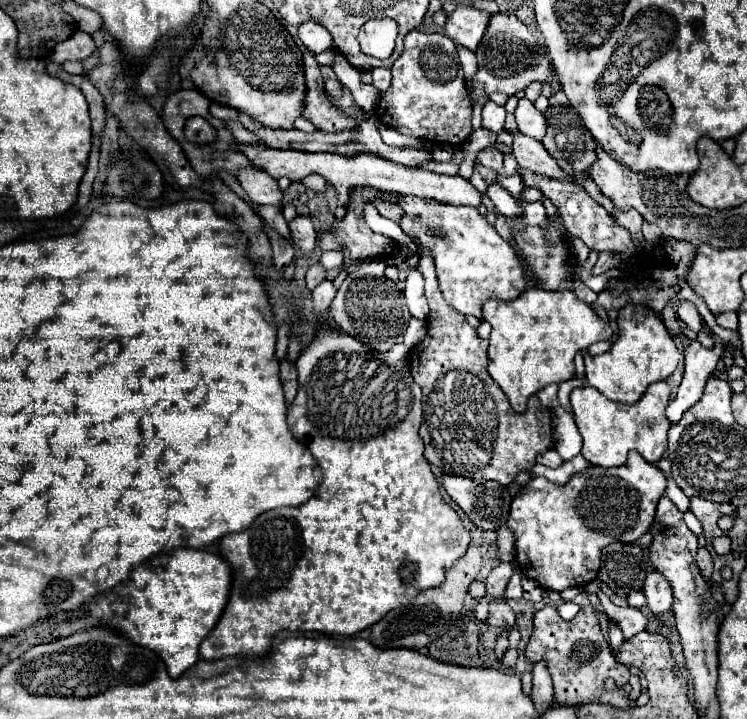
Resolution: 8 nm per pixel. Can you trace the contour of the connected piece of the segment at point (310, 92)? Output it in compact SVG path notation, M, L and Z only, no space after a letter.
M304 52L304 76L306 76L306 102L302 108L302 118L310 120L322 132L342 132L356 124L356 118L346 116L342 110L330 104L324 82L320 74L320 66L310 52Z

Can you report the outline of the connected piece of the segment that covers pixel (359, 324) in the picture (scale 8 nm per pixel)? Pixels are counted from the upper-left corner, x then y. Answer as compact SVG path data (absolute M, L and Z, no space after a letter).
M364 260L362 266L356 272L348 274L348 278L342 282L330 306L330 316L334 318L338 328L372 346L374 350L388 350L392 344L402 342L404 328L407 328L410 320L402 290L384 276L384 270L384 260Z

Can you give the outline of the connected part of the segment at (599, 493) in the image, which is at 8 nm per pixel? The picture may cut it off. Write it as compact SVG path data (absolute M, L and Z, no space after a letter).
M638 452L628 454L628 462L618 468L590 466L572 476L566 484L554 484L546 478L532 478L530 484L512 500L508 528L516 534L516 560L520 570L536 580L544 590L562 592L570 586L586 586L592 582L600 568L600 550L612 542L636 542L644 536L652 522L656 504L666 490L666 476L658 466L642 460Z

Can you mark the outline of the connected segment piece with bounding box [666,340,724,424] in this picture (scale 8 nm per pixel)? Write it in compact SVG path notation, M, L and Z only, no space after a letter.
M692 340L688 346L684 346L684 352L686 352L684 378L676 398L666 408L666 418L670 424L678 424L682 414L702 398L704 394L702 386L706 386L708 374L716 370L722 350L724 350L722 346L714 346L712 350L708 350L698 340Z

